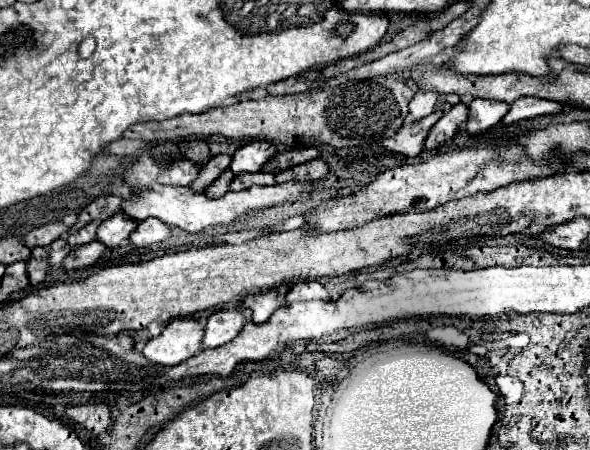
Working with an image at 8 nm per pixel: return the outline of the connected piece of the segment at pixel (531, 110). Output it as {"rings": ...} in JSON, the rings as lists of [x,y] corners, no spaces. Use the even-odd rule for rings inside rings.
{"rings":[[[521,98],[521,100],[515,100],[515,104],[511,104],[511,108],[505,114],[505,118],[501,120],[501,124],[509,126],[509,124],[519,122],[523,118],[535,118],[535,116],[543,116],[543,114],[555,114],[559,110],[561,110],[561,104],[557,104],[553,100]]]}

